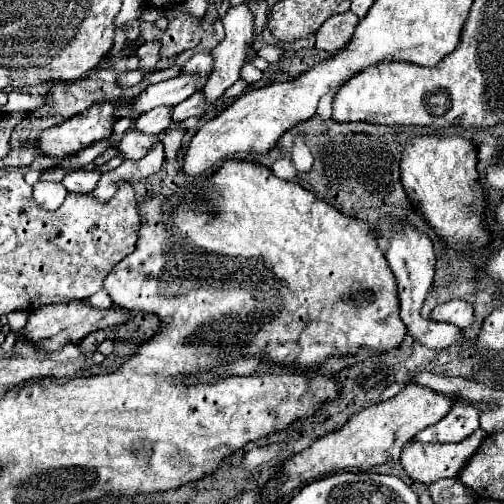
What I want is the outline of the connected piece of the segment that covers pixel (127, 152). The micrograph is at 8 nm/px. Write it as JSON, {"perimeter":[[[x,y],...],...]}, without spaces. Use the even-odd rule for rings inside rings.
{"perimeter":[[[129,130],[123,134],[121,144],[117,148],[121,148],[119,152],[125,160],[141,160],[147,154],[147,150],[151,150],[153,142],[155,142],[155,136]]]}

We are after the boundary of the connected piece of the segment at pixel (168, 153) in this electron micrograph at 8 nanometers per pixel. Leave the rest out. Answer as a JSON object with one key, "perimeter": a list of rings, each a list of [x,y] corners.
{"perimeter":[[[171,128],[171,130],[165,132],[165,138],[163,138],[163,144],[165,144],[165,160],[169,160],[169,162],[177,160],[179,150],[181,150],[181,144],[183,144],[183,136],[185,136],[185,132],[181,128],[179,130]]]}

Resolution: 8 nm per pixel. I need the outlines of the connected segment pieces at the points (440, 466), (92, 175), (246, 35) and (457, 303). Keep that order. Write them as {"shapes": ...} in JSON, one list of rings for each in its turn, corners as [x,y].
{"shapes":[[[[479,428],[471,438],[457,444],[423,444],[411,440],[403,446],[401,466],[413,482],[421,484],[433,484],[441,478],[457,478],[459,470],[463,470],[485,436],[485,430]]],[[[79,170],[79,172],[71,172],[63,178],[63,186],[69,190],[69,192],[91,192],[97,182],[101,178],[101,172],[99,170]]],[[[239,4],[227,12],[223,18],[225,40],[211,50],[213,68],[203,88],[207,106],[213,104],[231,84],[239,80],[239,70],[243,66],[243,56],[251,48],[253,36],[253,14],[247,4]]],[[[449,300],[445,304],[439,304],[430,316],[437,322],[449,322],[459,328],[469,328],[475,322],[473,306],[465,300]]]]}

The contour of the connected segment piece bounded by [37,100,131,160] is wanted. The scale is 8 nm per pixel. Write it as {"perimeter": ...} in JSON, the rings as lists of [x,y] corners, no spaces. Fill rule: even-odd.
{"perimeter":[[[121,100],[121,102],[105,102],[105,104],[95,104],[91,106],[87,112],[77,114],[75,118],[69,118],[67,122],[59,124],[59,126],[51,126],[47,130],[43,130],[43,134],[39,134],[37,142],[39,142],[39,150],[43,156],[55,158],[55,160],[65,160],[75,156],[79,150],[107,138],[113,132],[113,124],[115,124],[115,108],[119,106],[127,106],[131,100]]]}

